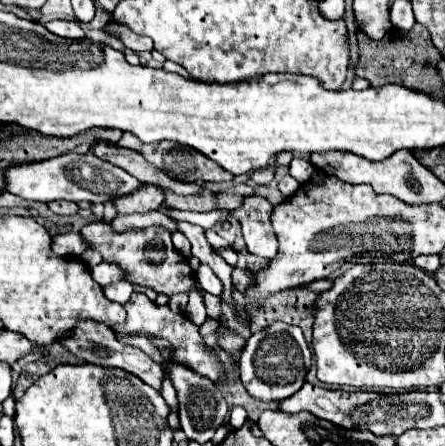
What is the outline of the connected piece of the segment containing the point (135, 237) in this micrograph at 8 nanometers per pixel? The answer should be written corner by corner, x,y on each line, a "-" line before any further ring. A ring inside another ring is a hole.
112,201
104,203
104,219
88,223
82,227
80,235
88,243
90,249
98,251
104,261
118,263
126,273
132,283
140,283
146,287
152,287
158,293
166,293
168,297
180,291
190,291
194,287
194,273
188,267
188,259
178,253
172,247
172,235
170,231
162,227
144,227
144,229
128,229
128,231
114,231
112,229
112,219
116,209

